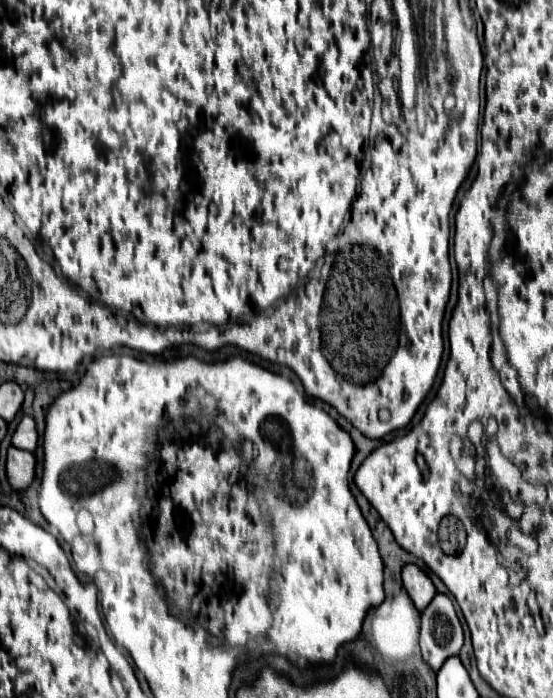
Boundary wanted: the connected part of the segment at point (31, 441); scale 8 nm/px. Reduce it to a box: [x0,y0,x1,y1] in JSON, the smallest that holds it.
[11,415,37,451]

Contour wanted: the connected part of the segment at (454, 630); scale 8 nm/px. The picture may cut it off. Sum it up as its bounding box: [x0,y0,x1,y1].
[419,593,463,671]

